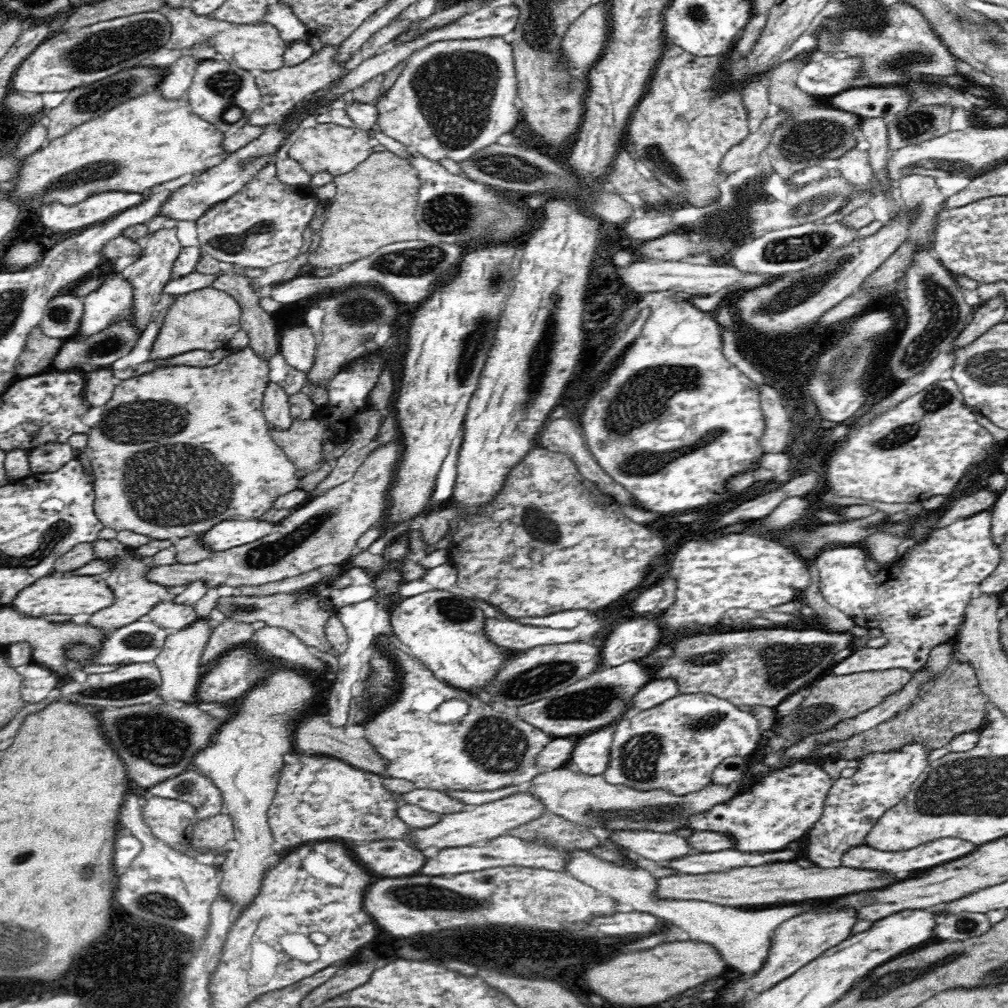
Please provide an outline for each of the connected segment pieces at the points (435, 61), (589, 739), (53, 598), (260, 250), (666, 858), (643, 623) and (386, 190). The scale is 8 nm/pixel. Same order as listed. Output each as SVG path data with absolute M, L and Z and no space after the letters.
M486 36L476 40L438 40L420 50L414 50L406 66L389 88L374 104L379 112L379 130L398 140L420 156L432 162L443 159L464 164L476 152L486 150L507 132L513 132L523 117L514 105L518 97L516 67L512 45L502 36Z
M604 728L593 733L588 733L585 737L576 738L576 748L574 749L570 768L572 773L585 774L590 776L600 776L608 770L610 766L609 754L613 743L613 733L610 728Z
M52 574L37 580L30 587L21 590L10 606L26 616L34 617L43 617L46 614L93 615L99 610L112 606L116 599L114 591L105 581L104 574L94 574L92 576L72 574L59 576Z
M275 164L258 171L252 182L240 192L225 201L213 204L206 214L196 220L198 225L199 248L204 255L210 255L220 262L238 264L242 268L263 270L279 262L290 262L300 254L304 242L304 229L312 221L319 198L306 185L289 186L278 181Z
M616 831L610 833L607 838L633 854L664 865L680 857L702 853L691 847L689 838L676 833Z
M663 612L656 613L652 618L639 615L617 624L610 636L601 642L602 663L614 667L646 657L662 638L658 618Z
M388 151L374 152L366 162L362 162L360 166L356 166L344 176L333 178L333 182L338 190L336 196L328 203L326 220L322 228L318 230L320 242L312 252L307 252L307 264L312 268L340 268L345 264L370 256L387 244L420 239L418 236L420 228L415 218L415 210L416 196L419 196L421 183L418 173L409 160L403 160Z

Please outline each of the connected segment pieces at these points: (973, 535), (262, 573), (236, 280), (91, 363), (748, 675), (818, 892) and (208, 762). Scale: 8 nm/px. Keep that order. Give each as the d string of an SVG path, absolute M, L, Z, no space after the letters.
M988 510L937 529L916 543L904 567L896 573L887 571L875 576L864 567L870 556L862 546L820 551L814 561L816 569L819 570L818 590L827 603L852 617L858 626L864 626L866 629L882 629L883 637L888 640L884 648L858 648L856 652L852 652L852 656L836 665L830 674L848 676L894 668L908 669L912 674L928 672L930 652L940 644L956 640L970 599L978 590L978 585L996 570L1000 562L999 540L993 536L991 528L991 511Z
M399 439L378 447L366 457L350 480L291 510L268 536L256 542L214 551L210 558L194 564L158 565L147 576L168 587L188 586L196 581L202 581L208 589L222 586L261 587L328 564L346 563L356 551L356 540L384 516L388 506L387 492L394 480L400 452L402 442Z
M220 273L213 283L211 288L228 293L240 305L240 329L248 335L247 346L268 363L281 352L281 339L276 333L274 314L260 307L259 293L244 275Z
M129 311L127 317L123 317L123 324L117 325L117 322L110 325L106 330L98 334L89 336L87 339L80 337L70 337L65 339L61 349L57 352L53 360L52 367L58 370L74 370L74 368L87 369L87 372L100 367L111 366L118 358L126 356L134 346L140 336L136 333L136 329L132 327L132 319L130 319Z
M779 627L748 628L744 631L722 632L714 634L700 634L680 638L672 642L674 658L668 660L664 666L652 669L654 678L675 678L680 688L680 693L697 694L705 693L723 700L728 700L736 706L768 706L776 708L786 698L798 693L820 679L822 672L836 665L836 654L848 650L854 644L856 637L851 632L830 632L824 630L789 630Z
M794 862L788 864L765 864L733 868L722 872L703 875L686 874L667 876L658 879L659 898L679 898L680 900L704 900L714 904L742 908L743 906L774 906L779 903L799 903L809 900L830 900L869 890L880 890L890 886L896 878L885 870L867 868L820 868L802 867Z
M272 657L268 666L270 672L266 678L262 678L256 686L252 686L241 700L228 705L231 712L230 717L222 721L220 728L212 736L210 744L196 752L192 762L192 768L210 779L221 792L234 827L235 839L240 844L240 848L236 851L227 850L217 863L220 869L221 894L225 894L234 903L236 911L248 907L254 900L254 896L260 892L262 876L270 868L266 858L272 856L275 851L281 851L281 848L276 846L275 838L268 824L267 810L274 800L280 771L285 766L284 756L296 752L293 734L297 729L297 722L310 714L308 710L316 700L311 676L300 669L292 668L286 661L276 657Z

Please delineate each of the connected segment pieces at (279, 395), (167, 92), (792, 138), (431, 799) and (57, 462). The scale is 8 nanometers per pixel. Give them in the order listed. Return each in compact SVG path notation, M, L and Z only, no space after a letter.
M268 383L263 398L263 415L270 429L288 432L292 426L289 396L276 383Z
M182 56L170 67L170 74L165 76L158 88L166 98L182 98L184 92L190 88L194 78L196 66L200 62L193 57Z
M800 55L778 62L772 67L769 74L768 94L772 104L779 107L780 112L786 113L786 121L774 130L768 147L765 149L770 168L782 177L790 191L798 192L805 185L788 183L791 177L813 166L817 166L824 160L842 158L850 150L856 150L860 146L858 137L853 133L861 123L861 116L840 108L834 108L825 102L817 101L798 89L796 76L800 69L808 63L808 60Z
M416 788L404 793L399 800L439 815L454 814L470 808L468 804L452 798L447 792L430 789Z
M48 443L28 454L30 468L34 473L42 474L59 471L71 459L72 449L68 443Z

